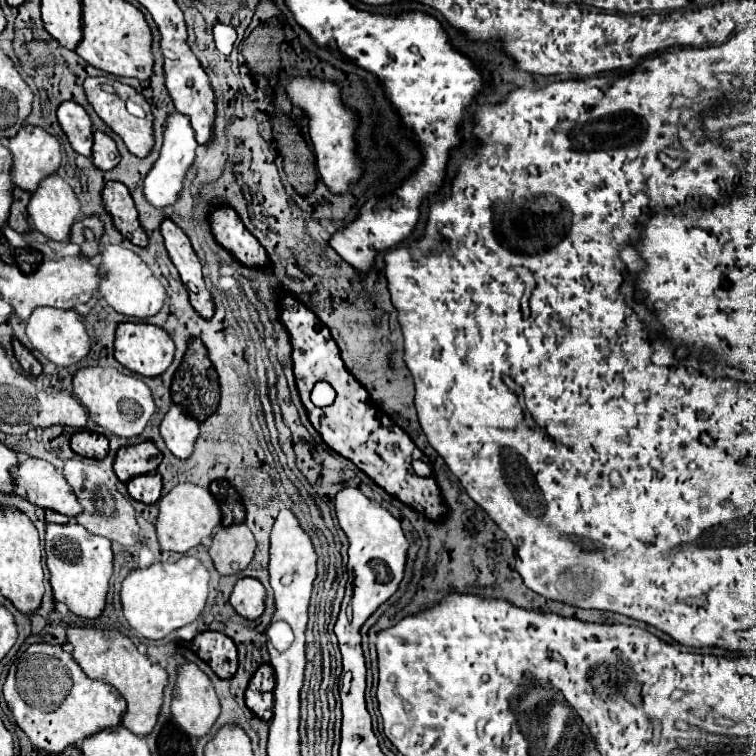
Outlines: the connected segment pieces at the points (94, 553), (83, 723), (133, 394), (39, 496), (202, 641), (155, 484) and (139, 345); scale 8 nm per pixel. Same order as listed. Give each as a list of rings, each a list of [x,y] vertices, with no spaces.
[[[47,523],[45,535],[45,553],[47,567],[51,571],[51,587],[55,593],[55,601],[65,603],[71,613],[97,619],[105,609],[105,599],[109,591],[109,579],[113,575],[113,551],[111,541],[99,535],[91,535],[79,523],[55,525]]]
[[[49,643],[31,645],[29,657],[21,659],[13,673],[7,675],[3,695],[17,725],[27,733],[31,743],[55,755],[89,735],[121,725],[127,711],[125,699],[111,685],[89,679],[69,651]]]
[[[83,367],[73,377],[73,393],[85,405],[89,417],[117,437],[137,437],[155,413],[151,389],[137,377],[125,375],[115,367]]]
[[[27,457],[23,465],[11,469],[11,475],[17,493],[39,507],[53,509],[67,517],[77,517],[83,511],[71,485],[51,463]]]
[[[207,631],[199,633],[191,641],[193,651],[209,665],[213,667],[215,675],[221,679],[231,679],[237,671],[237,649],[235,643],[221,633]]]
[[[147,473],[143,477],[135,477],[131,483],[127,483],[127,489],[135,501],[141,501],[145,505],[153,505],[161,497],[161,475]]]
[[[121,323],[115,333],[115,359],[133,373],[159,377],[167,371],[175,345],[167,331],[157,325]]]

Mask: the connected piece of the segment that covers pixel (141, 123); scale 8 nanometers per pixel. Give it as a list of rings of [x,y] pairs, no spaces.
[[[89,77],[89,79],[85,79],[85,95],[87,95],[89,103],[93,105],[95,113],[125,141],[127,149],[135,157],[143,159],[143,157],[149,155],[149,151],[153,149],[153,143],[155,143],[155,137],[153,137],[153,115],[151,115],[151,111],[147,111],[147,117],[139,119],[139,117],[131,115],[125,109],[125,99],[123,97],[129,97],[129,89],[131,87],[119,83],[119,81],[111,79],[111,77]]]

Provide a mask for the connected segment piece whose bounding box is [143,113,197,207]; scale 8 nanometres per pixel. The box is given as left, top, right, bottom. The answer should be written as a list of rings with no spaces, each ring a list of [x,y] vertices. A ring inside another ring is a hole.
[[[179,113],[169,115],[165,139],[163,139],[163,147],[161,147],[161,157],[153,165],[151,173],[145,177],[145,189],[143,191],[145,191],[145,197],[151,205],[169,207],[179,199],[179,195],[183,191],[183,175],[189,171],[189,167],[193,165],[193,159],[195,159],[195,147],[197,147],[195,133],[193,133],[187,117],[183,117]]]

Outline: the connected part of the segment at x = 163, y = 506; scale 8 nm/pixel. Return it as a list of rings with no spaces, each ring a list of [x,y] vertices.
[[[181,483],[173,487],[167,495],[161,497],[159,501],[159,517],[157,517],[157,539],[161,543],[161,549],[165,551],[175,551],[175,553],[187,553],[189,549],[201,545],[207,537],[213,535],[213,529],[221,525],[221,509],[215,499],[219,487],[227,483],[211,483],[209,493],[203,487],[191,485],[191,483]]]

